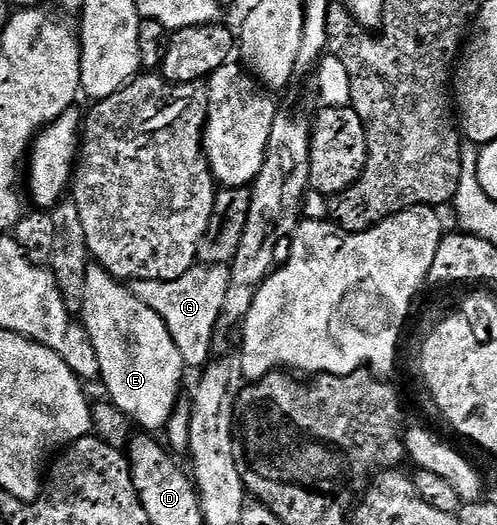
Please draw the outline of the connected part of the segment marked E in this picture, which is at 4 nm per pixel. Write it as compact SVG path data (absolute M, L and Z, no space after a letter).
M99 265L89 266L85 273L84 304L78 314L82 326L93 343L94 351L100 366L99 378L104 381L108 390L111 406L121 411L133 424L141 423L143 430L156 433L156 430L167 428L168 419L178 406L176 398L180 395L180 382L184 379L186 368L182 361L182 353L178 353L178 345L170 337L162 317L154 313L121 280Z

